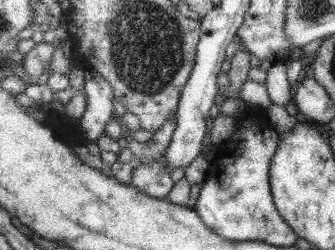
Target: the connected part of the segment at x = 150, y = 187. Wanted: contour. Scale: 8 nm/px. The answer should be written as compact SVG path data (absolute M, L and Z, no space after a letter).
M159 161L139 164L132 171L131 184L141 192L156 198L165 198L174 186L171 173Z

